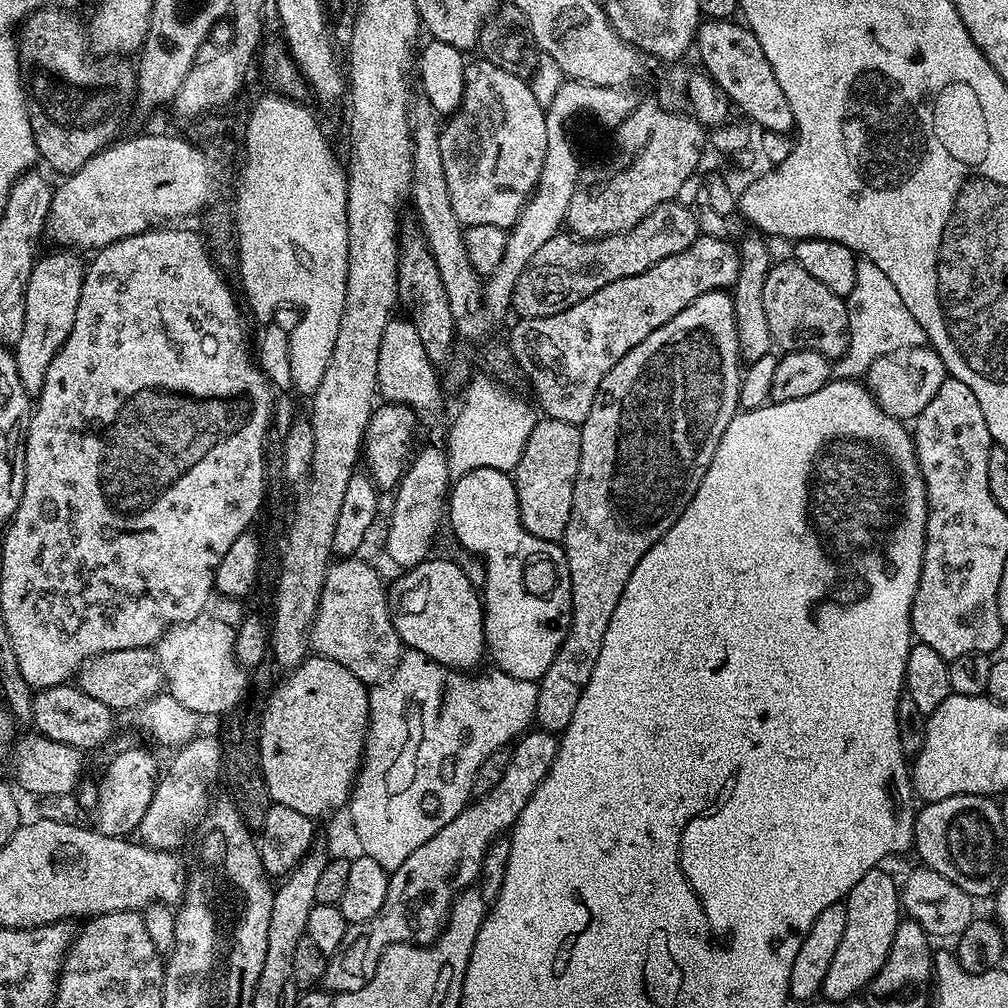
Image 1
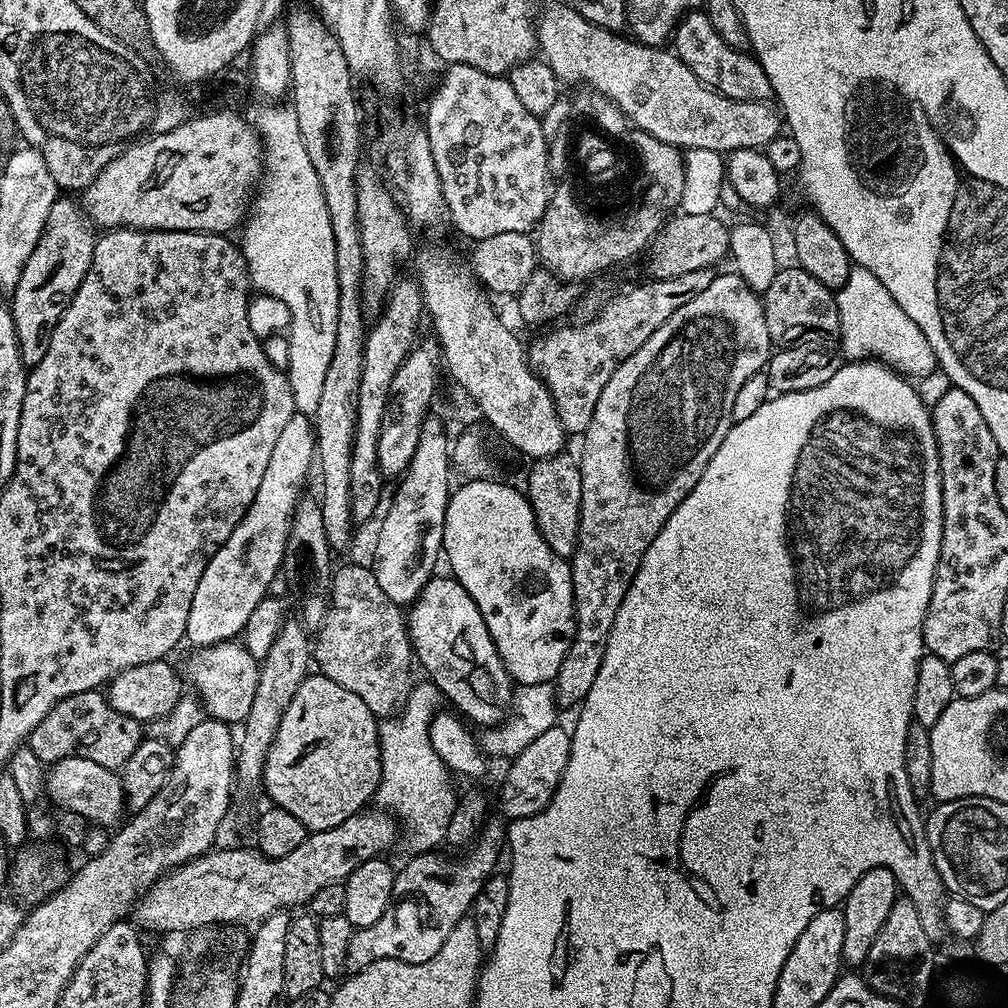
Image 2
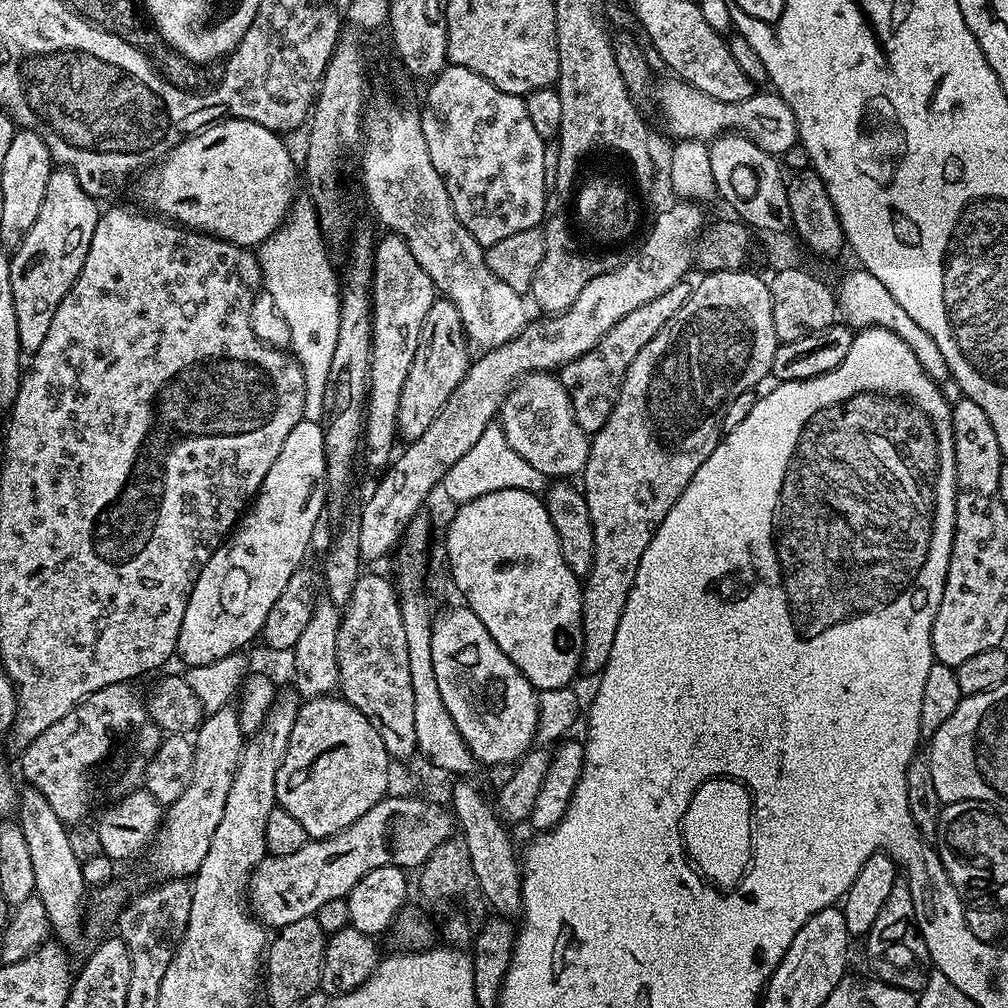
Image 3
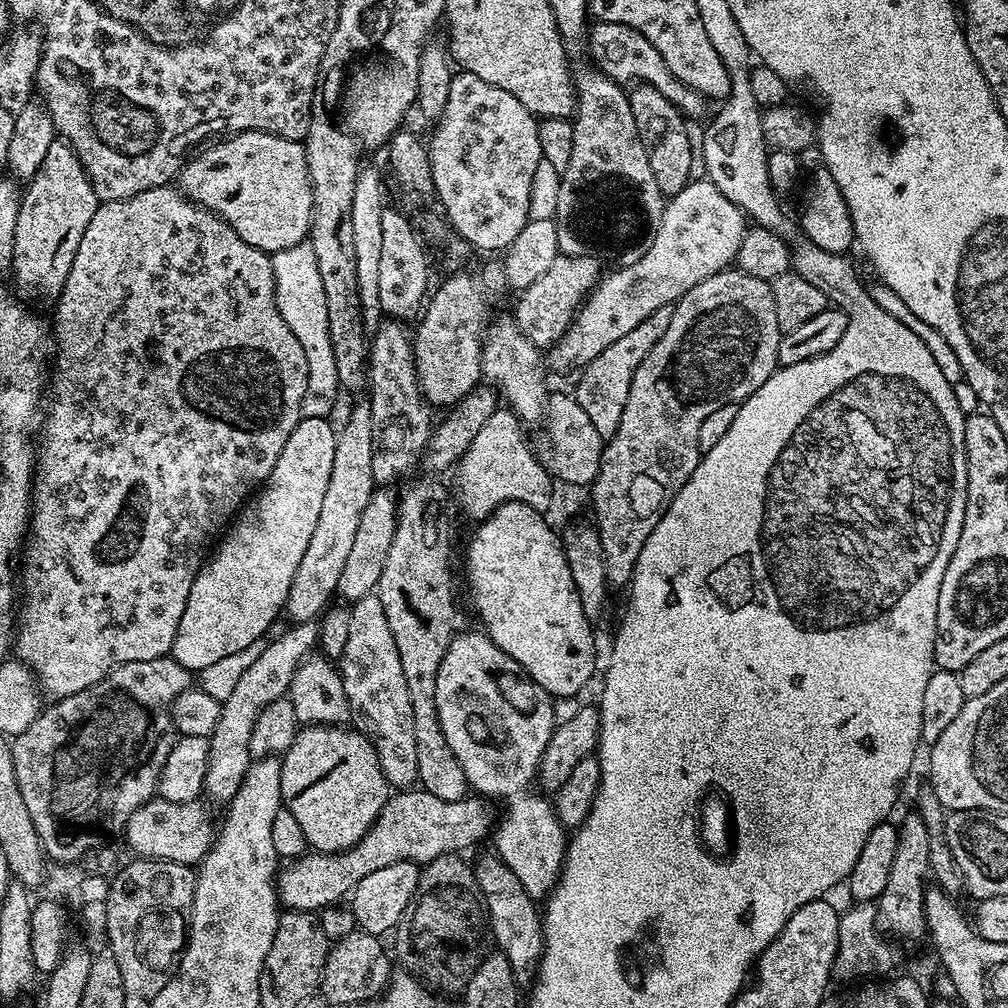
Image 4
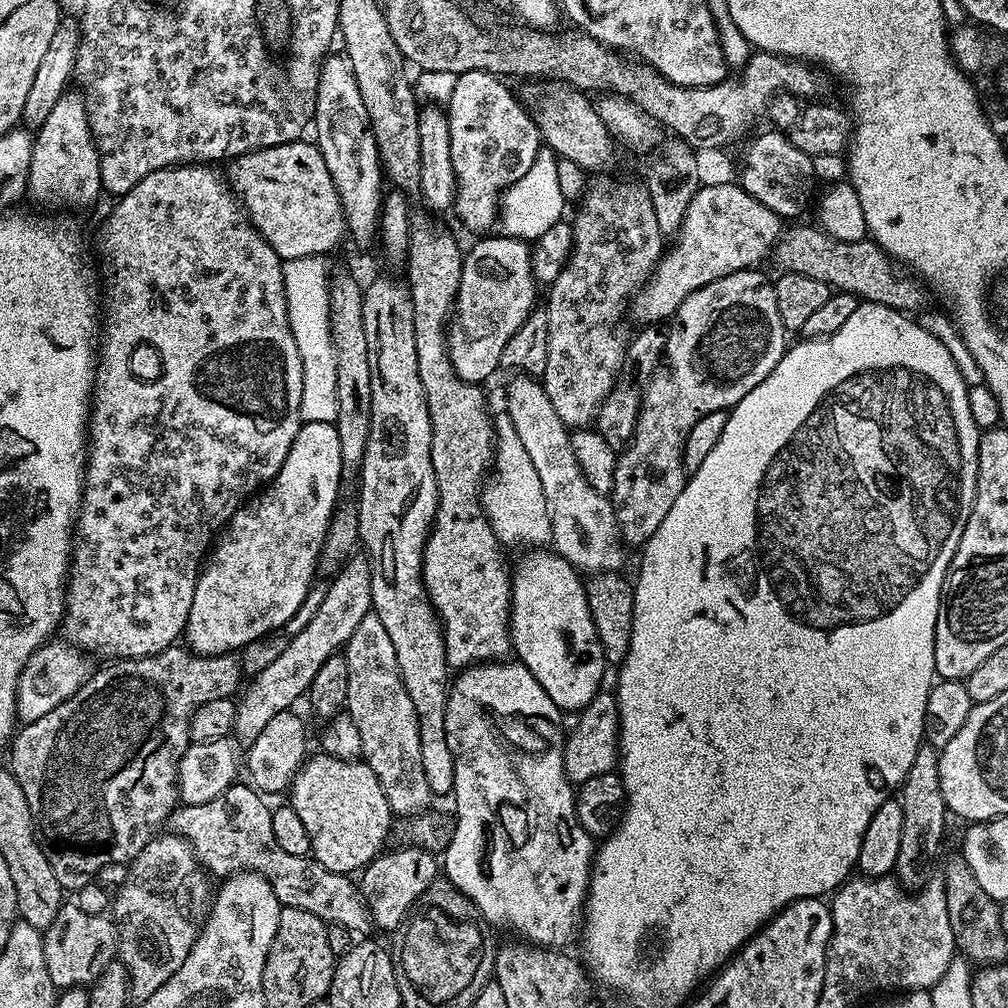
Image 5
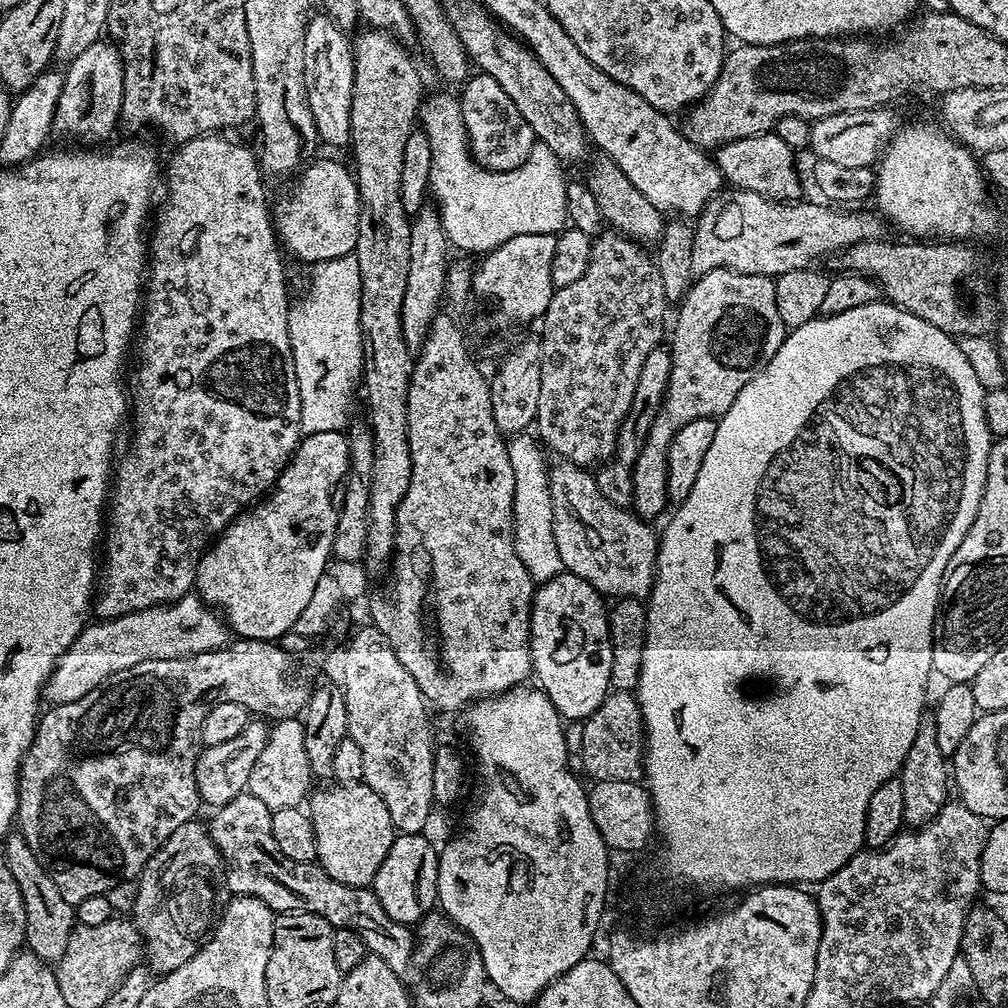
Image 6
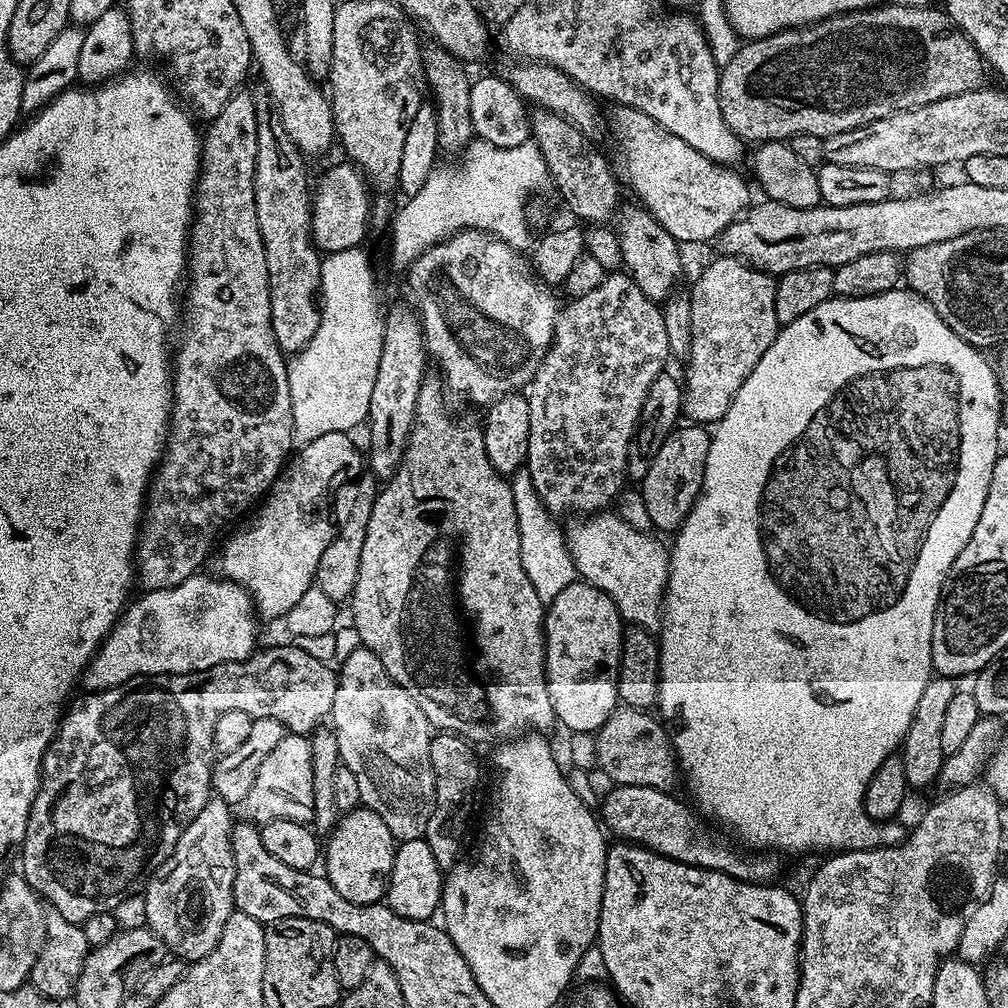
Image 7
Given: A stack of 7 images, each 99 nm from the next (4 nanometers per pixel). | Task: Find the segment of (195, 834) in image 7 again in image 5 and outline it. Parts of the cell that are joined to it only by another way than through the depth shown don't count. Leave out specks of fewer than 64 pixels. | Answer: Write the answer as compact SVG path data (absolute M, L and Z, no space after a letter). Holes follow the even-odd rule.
M157 834L128 865L126 882L114 894L110 916L116 925L118 959L128 971L128 994L138 1006L186 962L210 907L209 873L180 836Z

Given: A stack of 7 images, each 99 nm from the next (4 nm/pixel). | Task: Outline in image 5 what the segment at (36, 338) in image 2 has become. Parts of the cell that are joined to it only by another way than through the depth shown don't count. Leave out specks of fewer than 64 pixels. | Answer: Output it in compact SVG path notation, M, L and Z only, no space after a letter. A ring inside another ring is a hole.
M69 90L58 98L54 110L37 129L32 141L28 191L34 197L48 204L65 204L68 208L88 208L99 196L100 151L90 130L88 105L85 97L75 90Z

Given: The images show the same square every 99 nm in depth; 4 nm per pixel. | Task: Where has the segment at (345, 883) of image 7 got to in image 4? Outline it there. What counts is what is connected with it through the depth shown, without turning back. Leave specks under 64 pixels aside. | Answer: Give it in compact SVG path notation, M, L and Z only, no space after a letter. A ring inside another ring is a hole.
M309 724L297 731L294 742L280 760L280 798L283 807L294 814L306 834L309 849L317 852L345 852L370 830L382 806L388 801L390 786L382 774L382 766L374 746L365 733L352 726Z

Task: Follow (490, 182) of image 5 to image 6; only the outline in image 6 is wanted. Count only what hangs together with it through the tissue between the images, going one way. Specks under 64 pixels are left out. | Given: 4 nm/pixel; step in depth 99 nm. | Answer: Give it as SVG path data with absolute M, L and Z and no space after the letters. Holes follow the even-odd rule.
M483 74L477 77L477 80L469 79L463 85L464 93L459 93L458 96L460 117L466 126L472 157L477 164L490 169L491 172L514 170L522 166L522 162L526 162L533 144L537 143L536 135L530 130L526 118L518 114L518 106L510 102L510 94L506 94L506 90L502 90L502 86L494 82L494 78Z

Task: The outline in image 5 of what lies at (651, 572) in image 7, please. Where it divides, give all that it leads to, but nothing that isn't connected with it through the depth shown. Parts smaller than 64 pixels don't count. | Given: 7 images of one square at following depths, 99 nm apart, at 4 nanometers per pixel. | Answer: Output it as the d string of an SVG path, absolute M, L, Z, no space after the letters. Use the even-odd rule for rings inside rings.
M523 374L511 378L506 411L542 482L552 523L551 547L581 573L619 573L623 569L620 567L624 564L626 545L620 538L620 525L616 523L616 511L612 509L611 499L586 482L586 476L578 466L578 458L574 458L570 430L562 418L558 418L550 398L546 398L543 383Z

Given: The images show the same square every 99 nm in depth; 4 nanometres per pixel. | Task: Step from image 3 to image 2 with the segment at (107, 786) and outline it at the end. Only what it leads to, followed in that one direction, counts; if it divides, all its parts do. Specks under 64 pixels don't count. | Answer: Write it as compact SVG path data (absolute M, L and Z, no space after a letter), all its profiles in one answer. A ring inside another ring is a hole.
M97 690L74 694L58 701L54 710L50 710L50 714L38 722L26 744L29 749L32 747L33 754L44 766L57 764L67 756L85 756L98 762L98 766L120 770L127 764L130 754L138 750L141 739L141 721L114 710L114 706L108 704L107 695Z

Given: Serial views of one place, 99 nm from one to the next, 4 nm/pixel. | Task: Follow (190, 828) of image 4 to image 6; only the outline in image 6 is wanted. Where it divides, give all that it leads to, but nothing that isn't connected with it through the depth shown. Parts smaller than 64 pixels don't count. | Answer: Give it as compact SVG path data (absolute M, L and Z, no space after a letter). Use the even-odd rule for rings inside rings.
M245 790L211 814L212 821L207 821L206 827L220 852L224 886L232 896L258 898L276 914L294 912L299 908L318 914L326 918L333 929L354 930L358 938L366 942L369 953L382 958L390 970L399 973L405 971L412 959L413 929L409 925L394 922L394 918L382 910L382 902L378 902L371 887L355 888L334 882L334 878L330 878L330 874L326 874L319 863L303 864L294 862L294 858L286 858L272 837L270 822L273 812L268 809L266 802L254 798L254 794Z

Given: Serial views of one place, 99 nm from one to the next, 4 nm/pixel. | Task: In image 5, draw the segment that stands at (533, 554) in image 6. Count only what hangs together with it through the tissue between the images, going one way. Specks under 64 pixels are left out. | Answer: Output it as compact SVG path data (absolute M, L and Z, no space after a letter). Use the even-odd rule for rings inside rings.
M506 410L493 417L494 453L492 475L481 488L481 504L491 529L499 538L501 545L510 547L524 544L526 548L538 548L551 543L552 523L549 508L543 493L542 482L535 472L534 462L530 454L519 441L514 422ZM510 545L510 546L509 546Z

